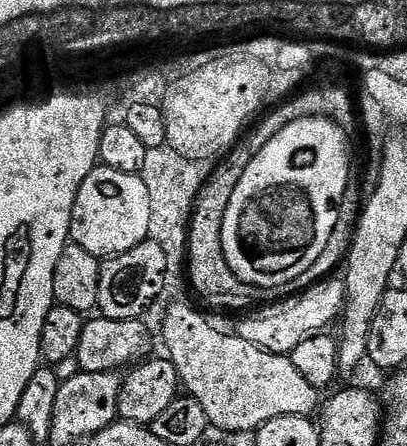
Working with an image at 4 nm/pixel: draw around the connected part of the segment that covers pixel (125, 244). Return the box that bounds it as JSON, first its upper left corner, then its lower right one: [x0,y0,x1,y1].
[71,167,153,259]

